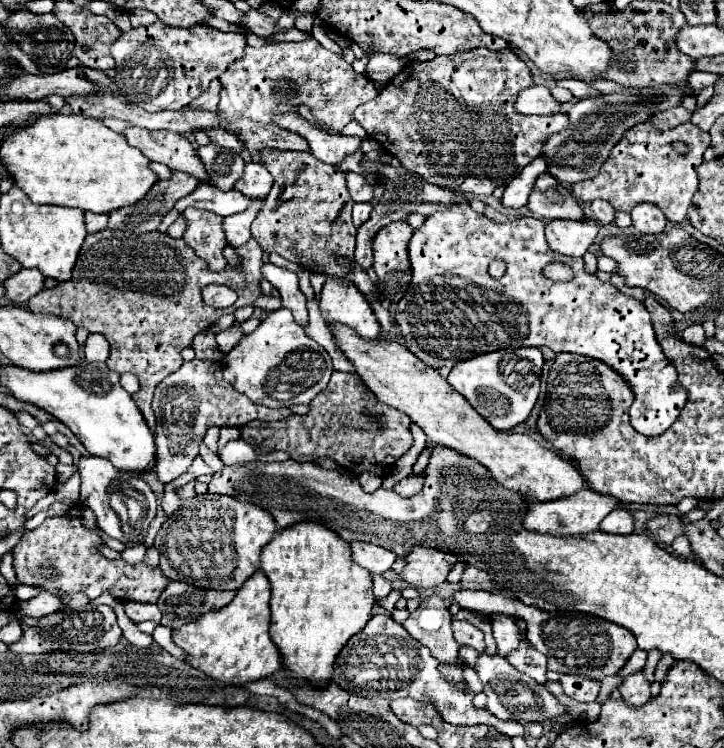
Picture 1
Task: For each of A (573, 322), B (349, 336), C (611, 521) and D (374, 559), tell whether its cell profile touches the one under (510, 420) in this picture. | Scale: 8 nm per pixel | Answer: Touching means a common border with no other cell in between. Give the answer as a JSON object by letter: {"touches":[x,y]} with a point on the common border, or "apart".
{"A":{"touches":[495,351]},"B":{"touches":[475,408]},"C":"apart","D":"apart"}

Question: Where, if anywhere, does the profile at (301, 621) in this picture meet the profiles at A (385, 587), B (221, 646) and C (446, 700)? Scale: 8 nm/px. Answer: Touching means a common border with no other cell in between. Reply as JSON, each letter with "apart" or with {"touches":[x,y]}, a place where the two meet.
{"A":{"touches":[372,588]},"B":{"touches":[270,617]},"C":{"touches":[346,645]}}

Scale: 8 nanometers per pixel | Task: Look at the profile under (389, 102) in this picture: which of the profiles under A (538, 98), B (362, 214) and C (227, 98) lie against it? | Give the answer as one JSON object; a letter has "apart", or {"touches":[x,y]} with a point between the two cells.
{"A":{"touches":[528,115]},"B":"apart","C":{"touches":[363,103]}}

